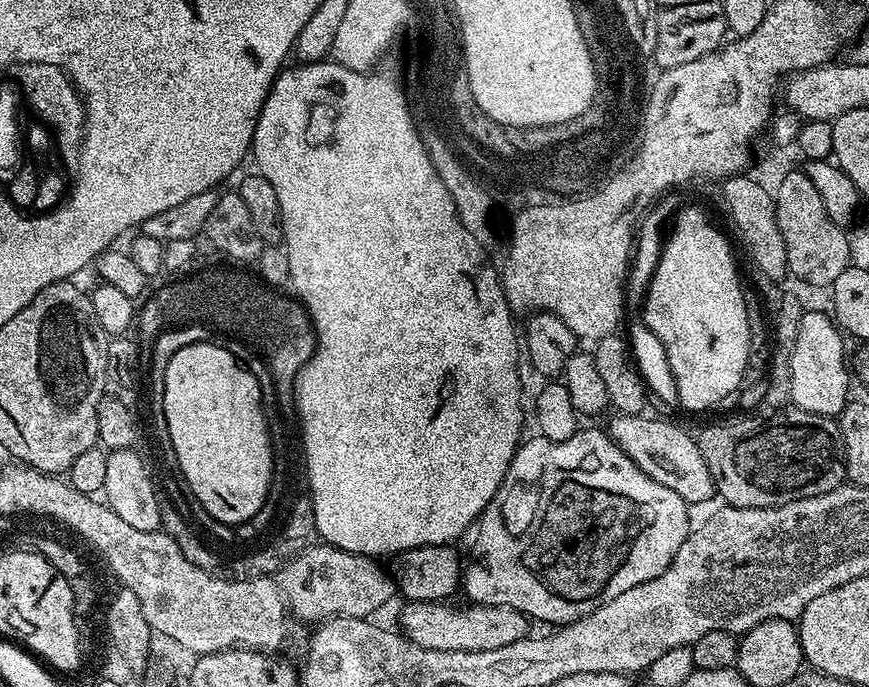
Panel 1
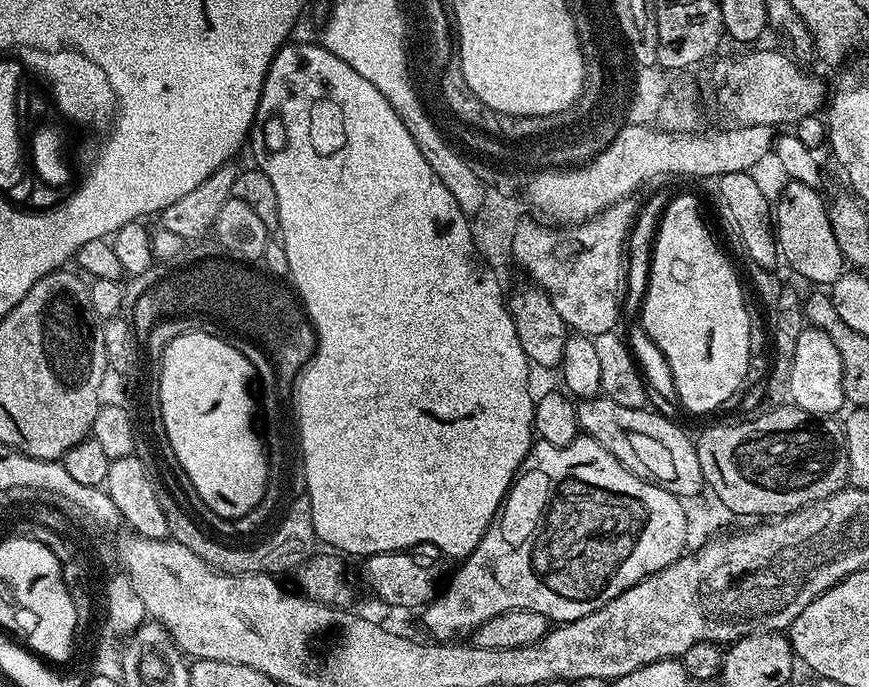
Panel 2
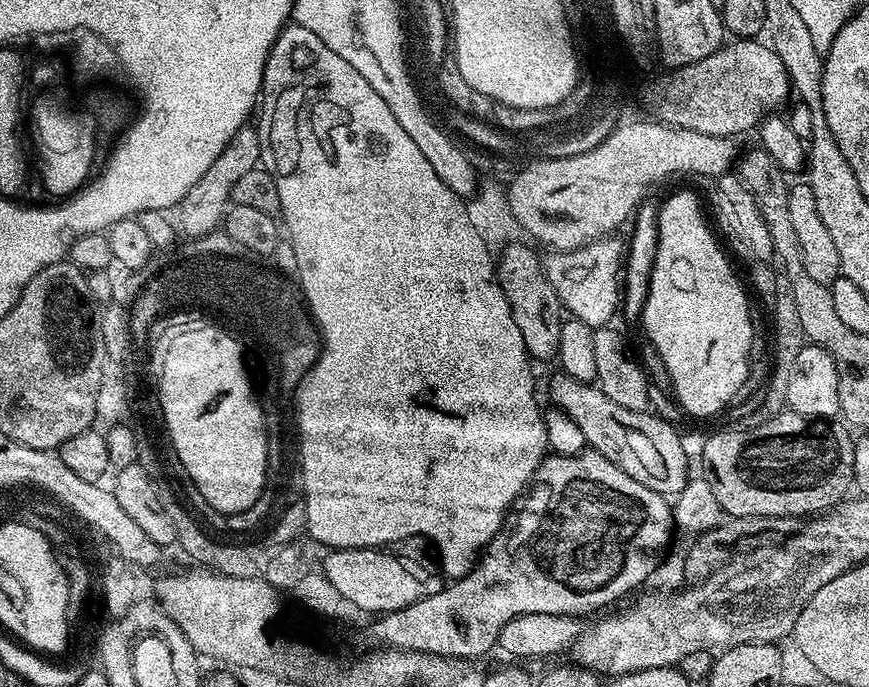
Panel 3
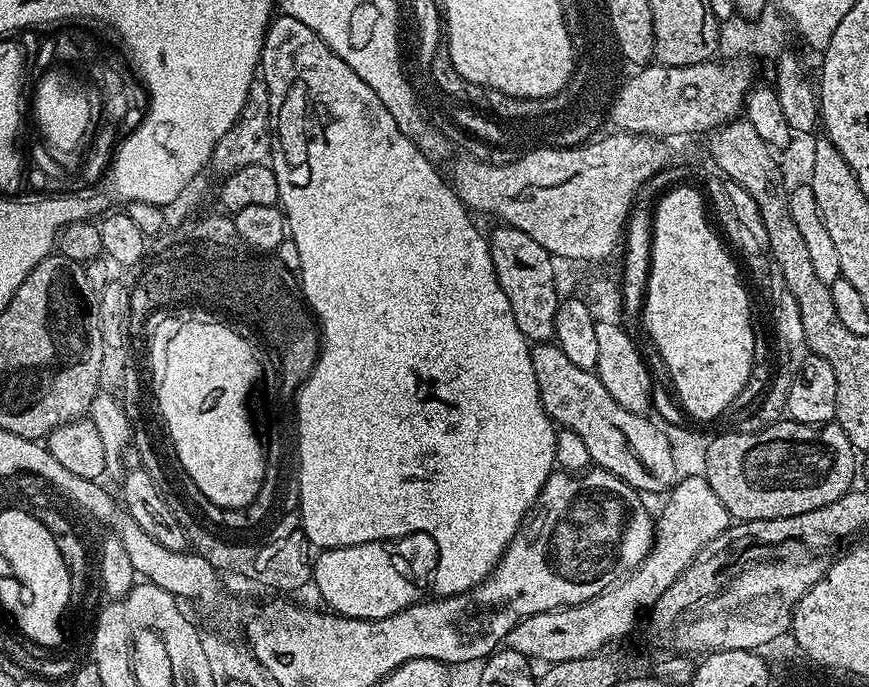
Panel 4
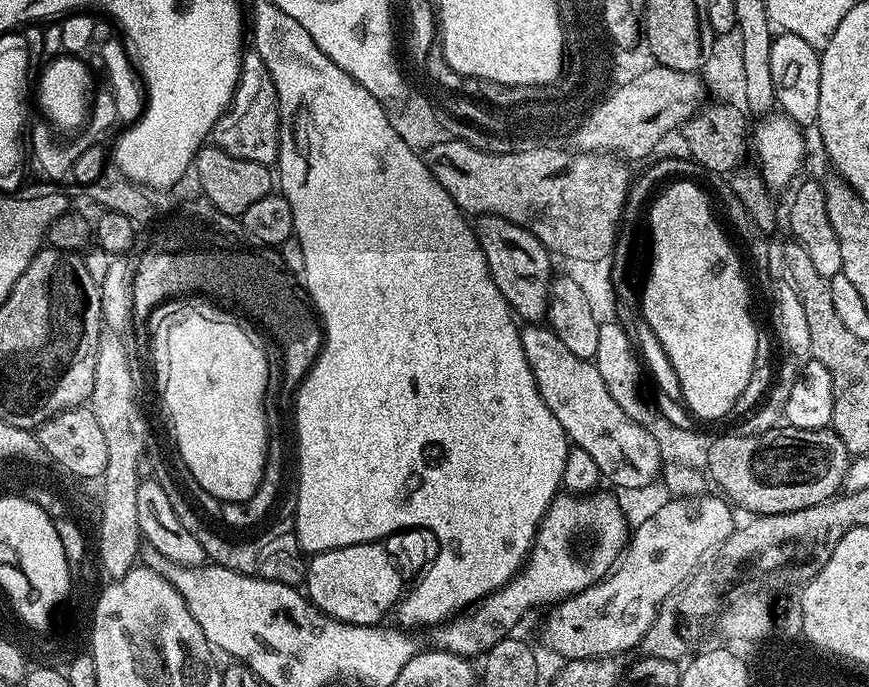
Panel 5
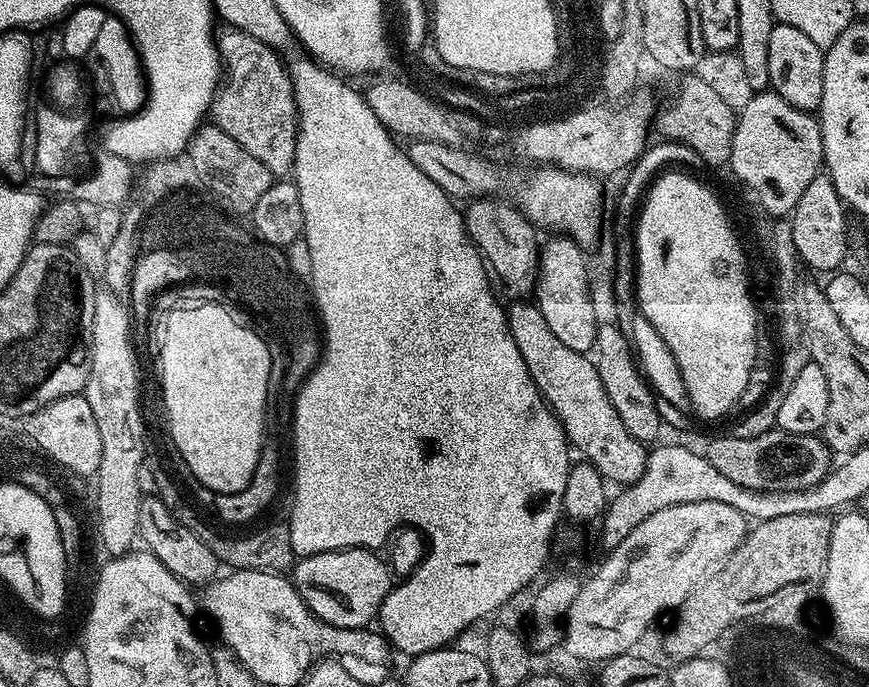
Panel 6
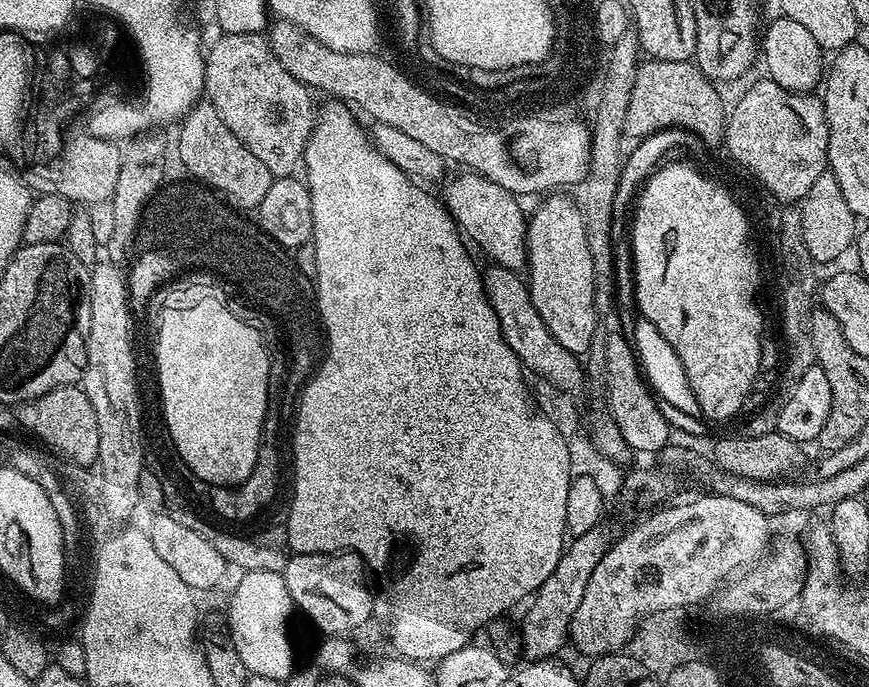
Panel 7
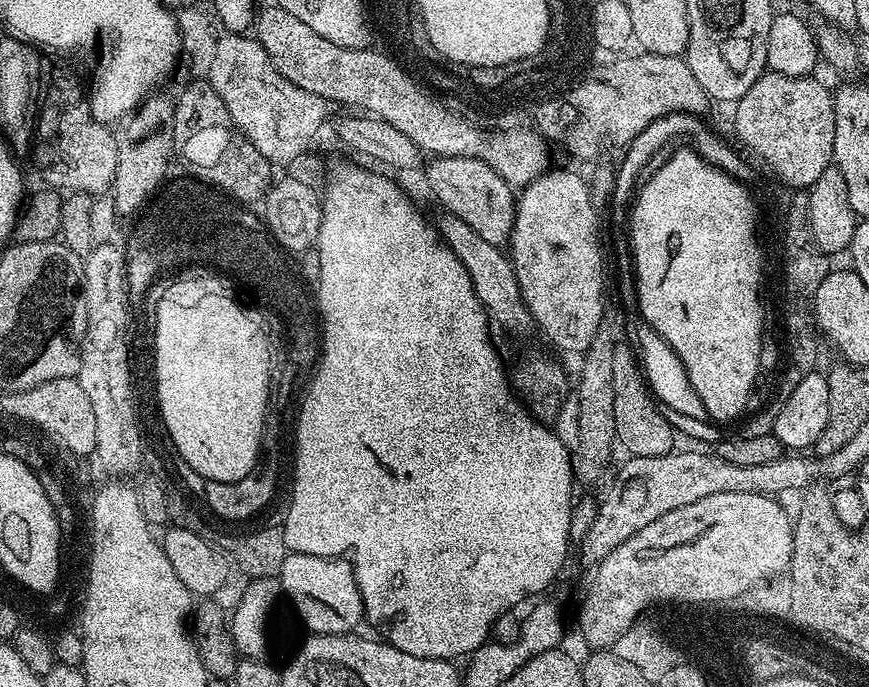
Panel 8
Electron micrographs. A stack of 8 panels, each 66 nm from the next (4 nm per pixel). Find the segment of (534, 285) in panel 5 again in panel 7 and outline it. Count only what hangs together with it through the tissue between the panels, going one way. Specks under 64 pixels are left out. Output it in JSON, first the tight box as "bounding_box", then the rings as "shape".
{"bounding_box":[442,170,528,272],"shape":[[[464,170],[459,174],[461,176],[454,177],[445,186],[444,196],[442,195],[442,203],[455,220],[457,229],[473,245],[476,243],[489,256],[489,261],[498,263],[512,272],[520,272],[528,262],[528,224],[526,212],[520,209],[521,201],[513,196],[511,192],[502,190],[502,186],[498,186],[498,182],[490,182],[490,178],[480,176],[477,172]]]}

